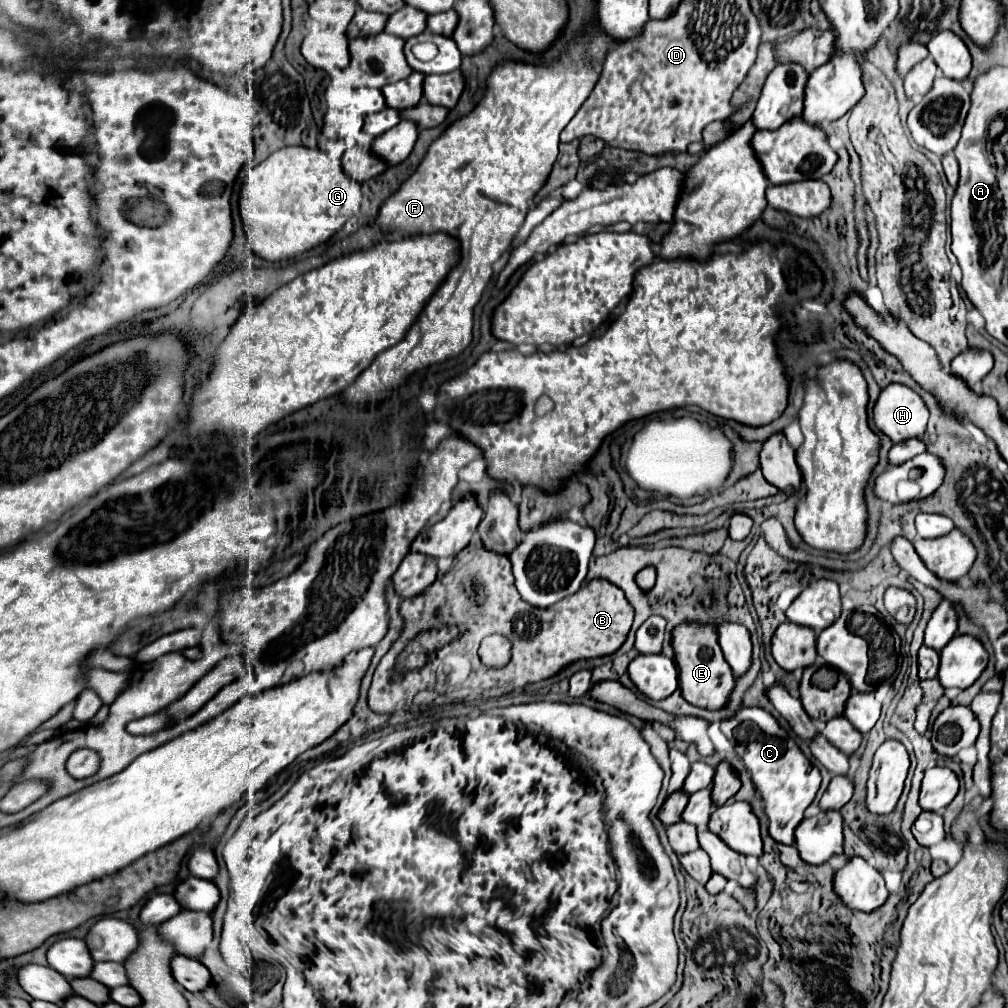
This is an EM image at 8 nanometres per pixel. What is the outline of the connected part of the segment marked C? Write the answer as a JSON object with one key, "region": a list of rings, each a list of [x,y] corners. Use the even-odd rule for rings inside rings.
{"region":[[[763,708],[739,710],[735,718],[721,722],[721,732],[743,758],[747,770],[751,770],[751,778],[765,802],[765,812],[769,816],[769,834],[781,844],[793,844],[795,828],[803,820],[805,808],[813,802],[819,790],[819,768],[805,758],[795,740],[779,726],[775,716]]]}

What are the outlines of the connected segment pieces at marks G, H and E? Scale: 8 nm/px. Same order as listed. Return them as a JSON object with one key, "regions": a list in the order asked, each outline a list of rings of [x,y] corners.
{"regions":[[[[323,138],[319,148],[303,148],[303,146],[291,146],[291,148],[281,148],[279,152],[273,152],[267,160],[257,164],[241,192],[241,218],[245,224],[245,234],[251,246],[253,254],[259,254],[265,260],[279,262],[285,258],[295,258],[303,254],[305,250],[311,250],[325,240],[329,240],[361,206],[363,192],[361,192],[361,182],[351,180],[341,166],[341,160],[331,160],[327,151],[332,150],[332,146],[339,146]]],[[[889,384],[881,390],[873,410],[875,426],[895,444],[917,438],[925,432],[929,410],[921,396],[903,384]]],[[[683,624],[673,630],[673,648],[677,652],[679,666],[679,684],[683,698],[699,708],[721,710],[729,704],[731,692],[735,688],[735,676],[729,664],[723,658],[723,652],[717,644],[717,630],[709,626]]]]}

